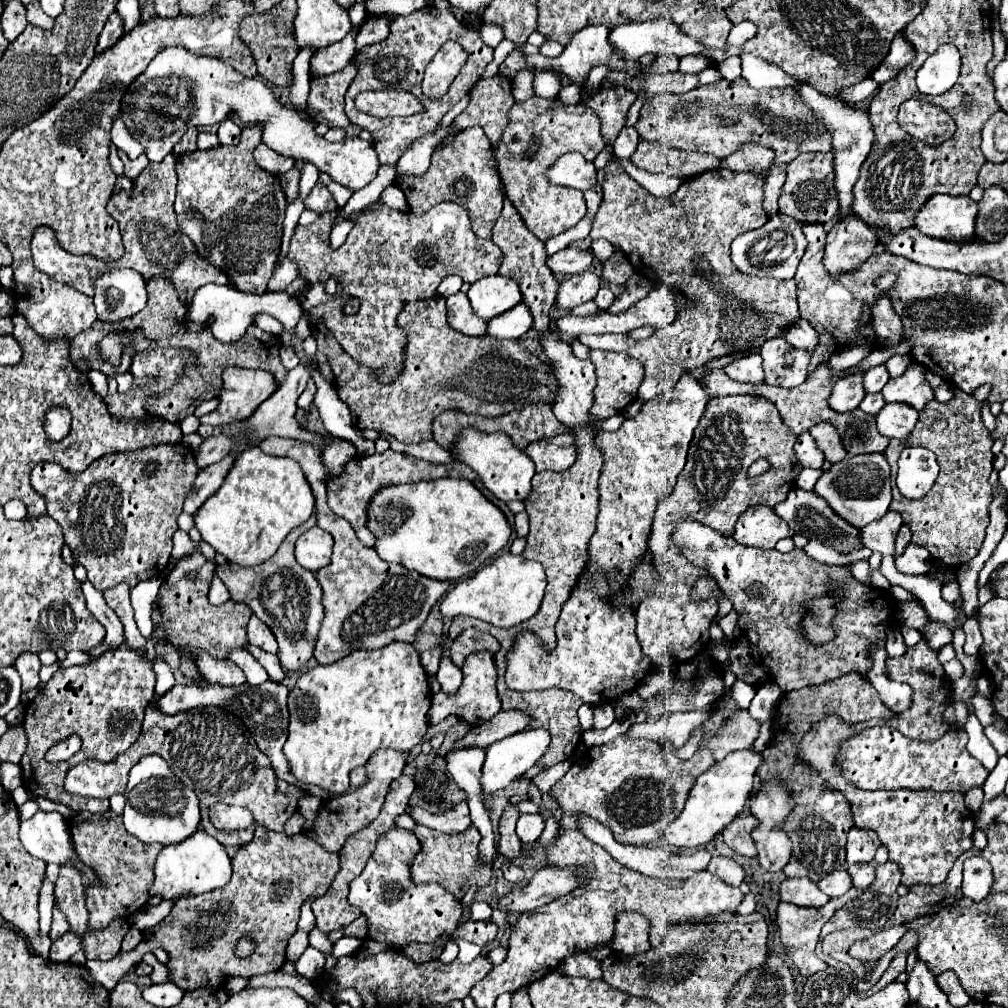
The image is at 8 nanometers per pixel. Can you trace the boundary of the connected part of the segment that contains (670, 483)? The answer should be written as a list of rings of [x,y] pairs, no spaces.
[[[684,374],[676,388],[666,394],[656,396],[650,402],[644,402],[642,410],[634,416],[624,420],[620,430],[616,432],[596,432],[596,448],[602,450],[604,466],[598,480],[600,492],[600,510],[596,516],[596,532],[588,542],[588,562],[570,592],[570,598],[562,606],[560,620],[556,624],[558,644],[554,652],[546,652],[541,648],[541,640],[531,632],[524,630],[518,635],[514,648],[508,654],[508,670],[506,670],[506,684],[510,690],[516,692],[530,692],[532,690],[548,690],[548,688],[562,688],[570,690],[572,694],[580,696],[586,704],[604,704],[614,702],[624,692],[634,692],[640,680],[652,670],[652,662],[642,654],[638,638],[634,634],[636,620],[634,608],[628,606],[614,606],[610,602],[612,596],[620,596],[624,592],[626,580],[638,566],[642,554],[648,550],[648,536],[652,528],[652,518],[658,502],[666,498],[674,486],[676,478],[686,464],[686,452],[692,440],[692,434],[698,426],[698,420],[704,412],[706,402],[710,400],[708,392],[694,380],[692,374]]]

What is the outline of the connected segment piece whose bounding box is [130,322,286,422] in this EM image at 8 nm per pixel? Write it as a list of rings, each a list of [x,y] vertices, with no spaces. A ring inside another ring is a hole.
[[[188,322],[188,324],[180,326],[180,330],[172,338],[166,338],[166,340],[160,340],[160,342],[148,342],[140,330],[134,332],[130,336],[130,339],[130,343],[134,346],[134,352],[144,352],[144,350],[150,350],[150,348],[156,348],[156,346],[162,346],[162,348],[168,346],[168,348],[190,350],[194,354],[194,358],[196,358],[194,366],[186,366],[184,368],[184,378],[180,378],[180,384],[174,384],[170,388],[170,394],[166,390],[164,394],[152,396],[152,398],[148,398],[144,402],[144,410],[148,410],[148,414],[164,418],[168,422],[180,422],[182,418],[186,418],[186,414],[194,414],[194,410],[204,400],[216,398],[220,394],[220,376],[222,376],[222,370],[228,368],[228,366],[262,368],[262,370],[272,372],[278,382],[282,382],[284,376],[286,376],[286,370],[280,364],[280,356],[278,356],[280,338],[274,336],[274,334],[262,332],[256,326],[250,326],[248,332],[244,334],[244,338],[240,338],[238,342],[232,342],[232,344],[216,342],[216,338],[212,338],[210,330],[204,330],[202,326],[196,326],[194,322]]]

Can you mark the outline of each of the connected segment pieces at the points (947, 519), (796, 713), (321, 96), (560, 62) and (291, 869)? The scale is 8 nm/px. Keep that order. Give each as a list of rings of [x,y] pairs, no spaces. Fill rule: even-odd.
[[[954,390],[954,398],[948,402],[928,402],[920,412],[918,424],[910,436],[912,446],[926,446],[932,450],[940,464],[940,474],[932,490],[920,500],[902,498],[896,486],[892,486],[890,508],[902,516],[902,522],[912,530],[912,542],[930,552],[932,564],[942,570],[958,570],[970,562],[984,540],[988,526],[988,506],[992,500],[992,486],[988,476],[992,472],[992,444],[990,432],[980,418],[982,402],[972,394]]]
[[[850,672],[820,686],[808,686],[784,694],[780,710],[772,720],[774,740],[762,752],[764,760],[756,774],[762,780],[774,778],[774,774],[784,778],[786,784],[792,788],[792,798],[796,800],[796,808],[784,824],[784,832],[792,840],[792,858],[784,866],[784,874],[788,878],[806,876],[812,882],[820,882],[820,878],[828,876],[834,870],[840,870],[846,864],[846,834],[854,826],[850,804],[842,792],[832,792],[830,788],[826,788],[818,780],[818,774],[810,766],[804,766],[800,758],[796,758],[800,738],[808,732],[810,726],[816,726],[818,718],[824,718],[828,714],[836,714],[844,718],[844,722],[856,724],[870,718],[892,718],[894,712],[886,708],[876,690],[858,672]]]
[[[356,58],[352,62],[330,76],[312,79],[307,104],[313,115],[324,118],[328,124],[336,124],[340,128],[348,128],[350,122],[344,114],[344,94],[356,76]]]
[[[586,26],[584,30],[578,30],[578,32],[574,34],[574,38],[570,40],[570,44],[564,48],[564,52],[562,52],[558,58],[548,60],[548,58],[544,58],[542,54],[537,53],[527,55],[526,61],[530,62],[530,66],[532,66],[534,70],[558,68],[560,72],[564,72],[566,76],[570,76],[574,84],[572,84],[572,86],[563,87],[558,93],[557,99],[564,105],[577,104],[581,102],[580,88],[582,88],[582,82],[586,80],[588,72],[590,72],[594,66],[606,62],[606,60],[614,54],[614,46],[608,42],[608,34],[610,34],[610,30],[604,28],[604,26]]]
[[[256,828],[252,842],[242,846],[242,850],[232,858],[232,878],[226,886],[200,896],[184,896],[176,900],[170,914],[160,924],[142,932],[144,938],[136,950],[120,952],[108,962],[88,960],[86,968],[96,982],[112,990],[130,968],[140,964],[142,954],[160,946],[168,952],[166,968],[170,970],[170,980],[184,992],[204,986],[218,988],[224,984],[224,978],[230,976],[250,978],[276,972],[286,962],[286,946],[288,938],[296,932],[300,906],[308,898],[324,896],[338,870],[339,854],[322,850],[310,836],[288,836],[284,832]],[[244,934],[252,936],[258,948],[252,956],[240,960],[234,954],[234,946]]]

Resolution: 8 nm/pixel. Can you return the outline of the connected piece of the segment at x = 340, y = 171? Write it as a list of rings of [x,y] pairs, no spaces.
[[[174,46],[174,48],[166,48],[162,50],[146,68],[144,74],[140,74],[140,78],[136,78],[132,82],[132,86],[128,88],[128,92],[124,94],[122,100],[122,110],[120,110],[120,118],[124,120],[124,124],[128,126],[130,134],[142,142],[142,146],[146,148],[146,156],[150,162],[160,162],[166,158],[166,154],[172,152],[174,144],[182,138],[182,134],[190,128],[190,126],[212,126],[212,124],[220,124],[224,118],[230,116],[230,112],[234,112],[234,116],[240,118],[240,122],[244,124],[262,124],[262,142],[272,148],[274,152],[278,152],[280,156],[286,158],[294,158],[296,162],[310,162],[314,164],[320,172],[328,174],[334,182],[350,188],[350,190],[360,190],[364,186],[368,186],[372,182],[372,178],[378,172],[378,156],[376,150],[370,142],[360,140],[358,136],[354,138],[346,138],[342,142],[330,144],[326,142],[322,136],[316,134],[314,130],[314,118],[310,114],[300,114],[294,106],[290,104],[282,104],[280,100],[274,98],[272,90],[268,90],[268,84],[256,78],[246,78],[244,74],[236,72],[232,66],[228,66],[226,62],[222,62],[220,58],[214,56],[196,56],[190,54],[188,50],[184,50],[182,46]]]

